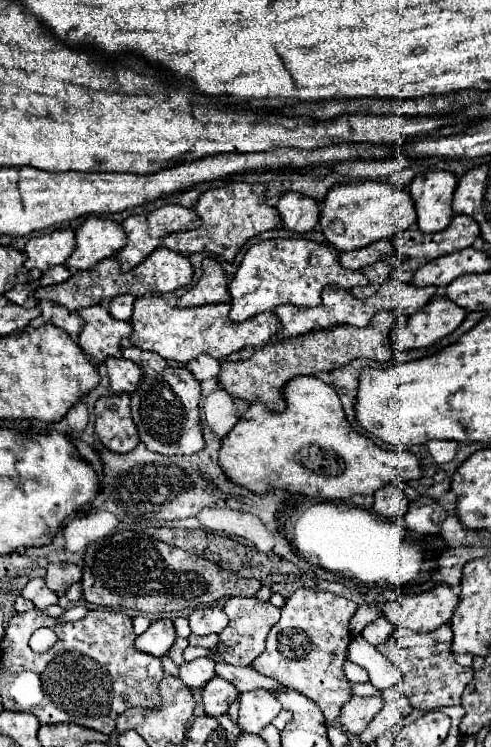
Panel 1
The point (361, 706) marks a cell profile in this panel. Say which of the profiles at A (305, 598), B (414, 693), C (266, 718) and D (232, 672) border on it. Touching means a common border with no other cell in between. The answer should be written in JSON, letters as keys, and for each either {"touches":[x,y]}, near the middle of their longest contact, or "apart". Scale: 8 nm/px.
{"A":{"touches":[343,706]},"B":"apart","C":"apart","D":"apart"}

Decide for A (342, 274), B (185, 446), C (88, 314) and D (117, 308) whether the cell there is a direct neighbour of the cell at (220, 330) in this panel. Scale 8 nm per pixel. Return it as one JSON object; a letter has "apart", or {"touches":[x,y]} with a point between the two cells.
{"A":{"touches":[248,318]},"B":{"touches":[150,351]},"C":{"touches":[131,328]},"D":{"touches":[131,310]}}

